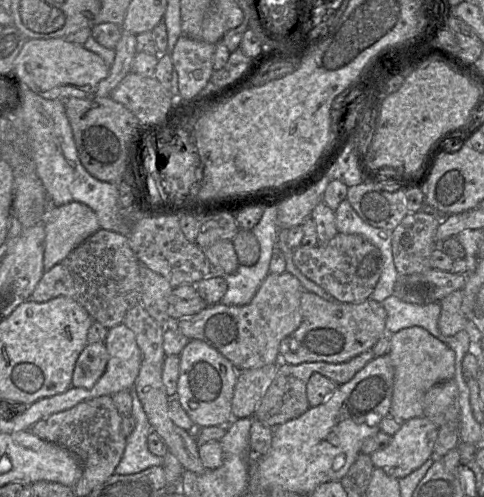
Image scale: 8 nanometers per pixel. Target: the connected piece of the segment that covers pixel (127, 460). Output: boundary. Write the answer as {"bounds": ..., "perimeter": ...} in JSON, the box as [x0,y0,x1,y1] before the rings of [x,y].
{"bounds":[115,391,163,475],"perimeter":[[[129,391],[132,397],[131,416],[135,421],[135,428],[126,437],[126,446],[123,456],[116,466],[115,474],[128,475],[141,472],[152,466],[162,466],[163,457],[153,455],[147,445],[147,438],[155,432],[142,408],[136,391]]]}

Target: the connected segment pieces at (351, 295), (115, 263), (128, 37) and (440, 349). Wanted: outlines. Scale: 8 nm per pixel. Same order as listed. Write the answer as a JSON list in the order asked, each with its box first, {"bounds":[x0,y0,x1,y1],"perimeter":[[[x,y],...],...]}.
[{"bounds":[293,233,383,304],"perimeter":[[[337,233],[327,245],[300,245],[294,249],[293,261],[302,274],[343,303],[359,304],[369,299],[383,270],[380,250],[358,234]]]},{"bounds":[30,228,140,329],"perimeter":[[[100,228],[73,249],[62,261],[43,273],[30,299],[35,302],[46,302],[58,296],[69,297],[83,306],[94,322],[110,329],[121,324],[126,312],[140,302],[139,264],[126,236]]]},{"bounds":[95,30,136,97],"perimeter":[[[122,30],[121,38],[114,48],[115,58],[109,68],[108,76],[102,80],[95,91],[95,96],[108,97],[120,81],[131,72],[136,51],[136,35]]]},{"bounds":[389,326,455,421],"perimeter":[[[412,326],[390,335],[389,356],[394,368],[390,412],[403,421],[424,416],[423,398],[434,385],[454,378],[455,352],[424,328]]]}]

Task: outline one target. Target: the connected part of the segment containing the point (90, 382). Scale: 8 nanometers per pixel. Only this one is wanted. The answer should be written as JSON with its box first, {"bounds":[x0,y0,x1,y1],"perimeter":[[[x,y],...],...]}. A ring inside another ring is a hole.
{"bounds":[72,342,108,389],"perimeter":[[[103,342],[87,344],[80,353],[72,375],[72,386],[90,389],[103,375],[108,354]]]}

